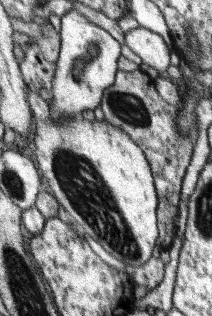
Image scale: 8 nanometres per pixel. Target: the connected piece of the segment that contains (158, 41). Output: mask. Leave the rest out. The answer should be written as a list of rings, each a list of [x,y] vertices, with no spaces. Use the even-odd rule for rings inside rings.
[[[137,26],[126,33],[125,45],[140,57],[142,63],[165,74],[165,69],[169,67],[170,48],[164,44],[160,35]]]

